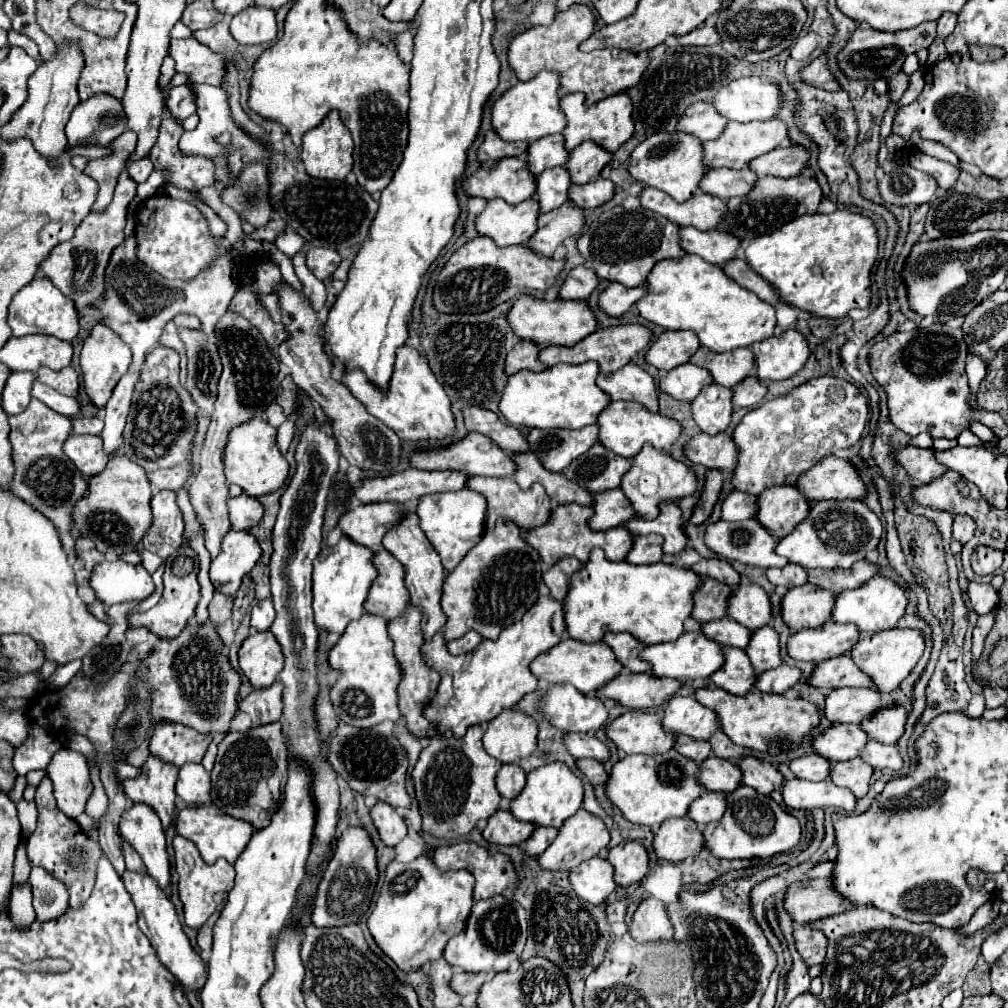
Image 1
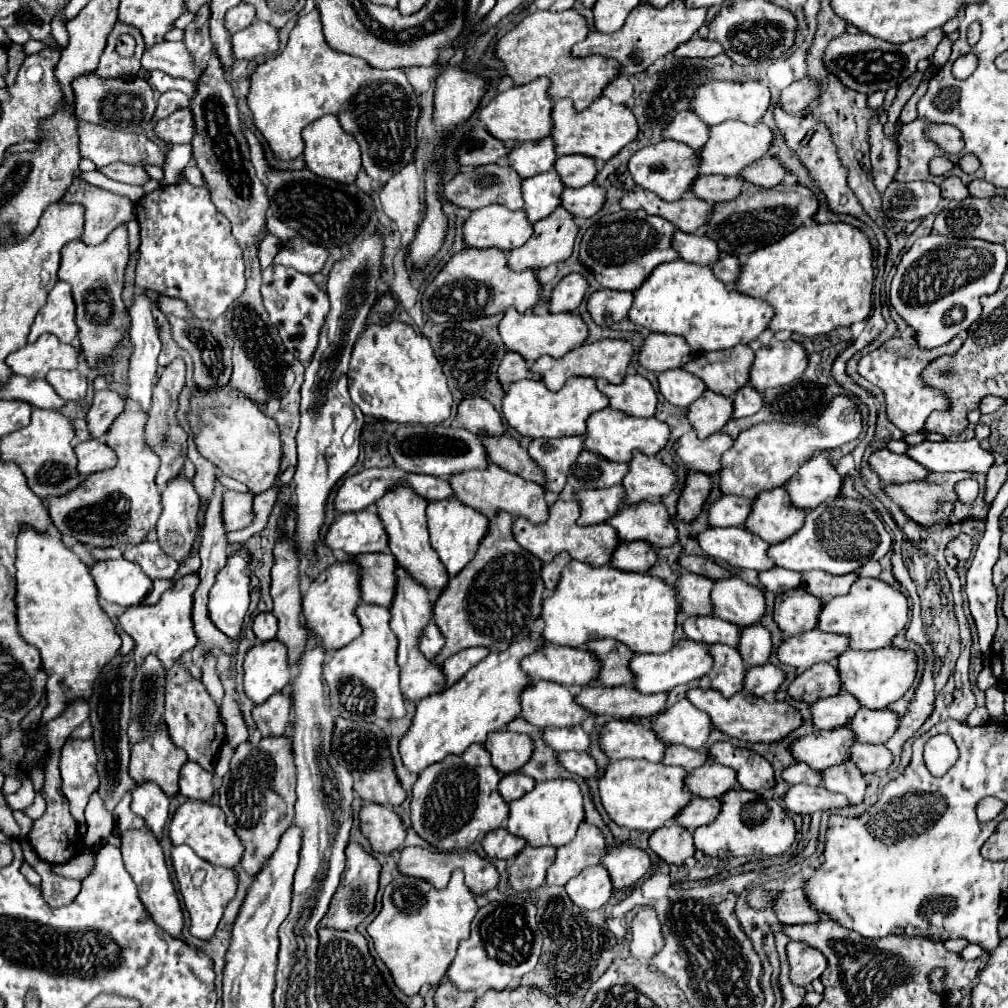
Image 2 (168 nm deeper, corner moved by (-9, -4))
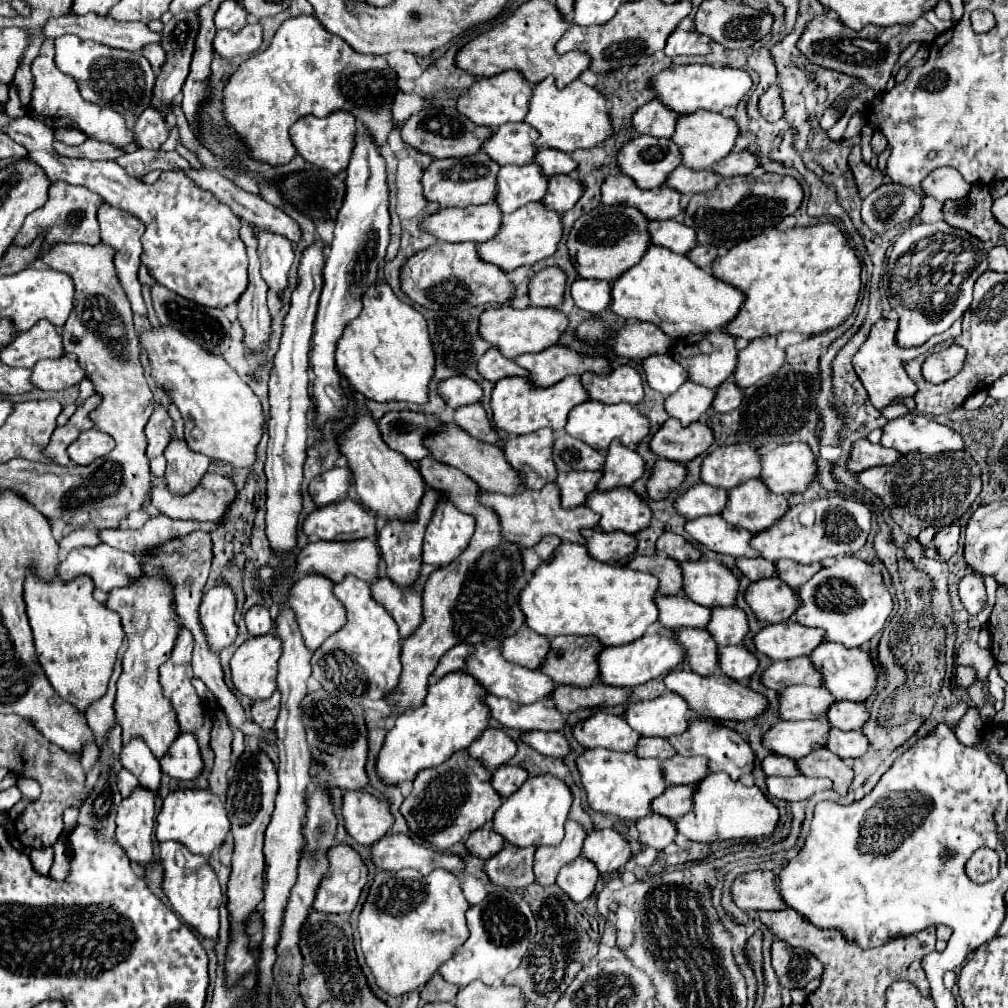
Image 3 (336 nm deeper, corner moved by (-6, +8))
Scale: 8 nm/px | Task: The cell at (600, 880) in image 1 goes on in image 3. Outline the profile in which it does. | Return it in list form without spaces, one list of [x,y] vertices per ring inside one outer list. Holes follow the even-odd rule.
[[[578,856],[574,862],[566,864],[560,870],[556,884],[570,896],[570,900],[582,902],[594,892],[596,880],[598,880],[598,870],[594,868],[594,864],[590,864],[590,860],[582,858],[582,856]]]

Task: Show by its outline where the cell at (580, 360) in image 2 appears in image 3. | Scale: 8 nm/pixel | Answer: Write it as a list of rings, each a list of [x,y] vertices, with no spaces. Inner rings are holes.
[[[550,346],[538,354],[526,354],[514,358],[514,362],[530,372],[530,384],[536,388],[546,388],[562,378],[570,376],[570,366],[576,366],[580,356],[564,346]]]

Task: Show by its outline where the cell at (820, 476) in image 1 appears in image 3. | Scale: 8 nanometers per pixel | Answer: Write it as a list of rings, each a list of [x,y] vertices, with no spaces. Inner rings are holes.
[[[782,444],[762,454],[760,466],[762,482],[782,496],[804,492],[816,474],[816,460],[806,444]]]

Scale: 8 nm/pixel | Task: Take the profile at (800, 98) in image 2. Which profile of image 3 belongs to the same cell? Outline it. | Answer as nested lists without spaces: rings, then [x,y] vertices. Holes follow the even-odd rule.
[[[770,86],[758,100],[760,116],[768,122],[776,122],[782,118],[782,98],[778,92],[778,86]]]

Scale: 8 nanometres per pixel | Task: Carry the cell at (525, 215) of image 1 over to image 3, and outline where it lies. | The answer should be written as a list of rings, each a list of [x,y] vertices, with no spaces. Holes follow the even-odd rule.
[[[494,202],[470,208],[442,208],[420,222],[420,230],[436,236],[442,242],[486,242],[498,224],[502,212]]]

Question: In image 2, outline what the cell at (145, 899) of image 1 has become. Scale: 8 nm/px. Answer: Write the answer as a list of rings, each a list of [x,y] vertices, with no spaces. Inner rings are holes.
[[[133,830],[121,836],[121,852],[123,852],[123,862],[127,872],[131,874],[133,882],[137,884],[139,890],[139,898],[145,904],[147,912],[151,914],[151,918],[155,920],[155,924],[167,932],[171,938],[183,940],[181,930],[183,930],[183,910],[179,904],[179,898],[175,894],[165,858],[163,858],[163,850],[159,846],[157,840],[153,840],[153,834],[149,830]]]

